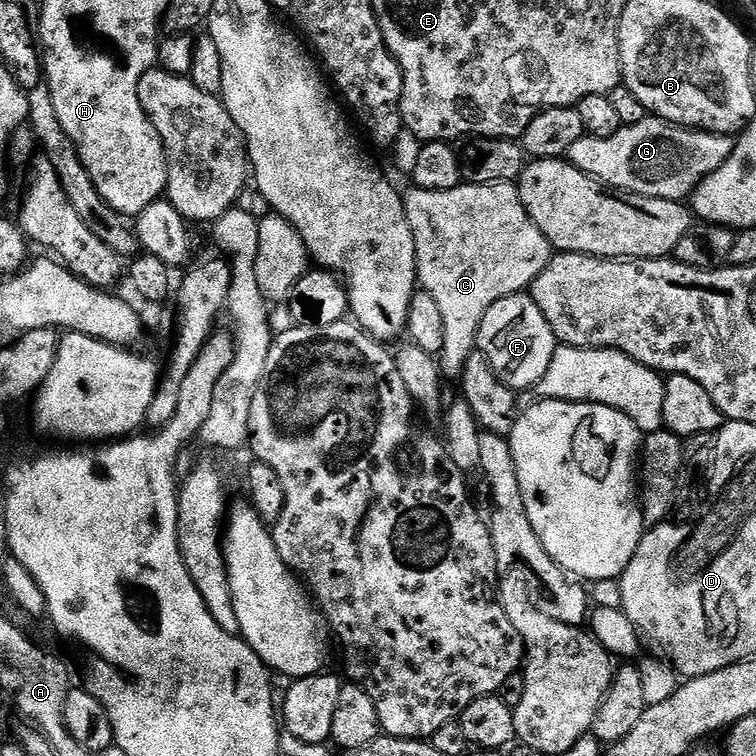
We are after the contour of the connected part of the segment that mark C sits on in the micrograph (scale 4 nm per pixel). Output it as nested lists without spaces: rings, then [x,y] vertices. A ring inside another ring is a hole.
[[[462,182],[454,190],[446,190],[445,192],[422,190],[415,186],[409,187],[409,189],[409,192],[405,191],[403,193],[403,198],[406,218],[410,222],[410,230],[414,234],[416,279],[419,287],[423,289],[423,291],[428,292],[430,298],[434,298],[434,303],[437,304],[439,312],[442,313],[442,322],[446,325],[446,342],[442,342],[442,350],[438,357],[440,367],[447,377],[448,375],[459,377],[461,373],[463,373],[466,362],[472,357],[473,352],[477,351],[478,345],[476,339],[480,333],[482,318],[486,318],[486,310],[490,310],[490,306],[494,306],[494,302],[498,302],[502,298],[506,298],[507,296],[519,296],[525,290],[531,289],[534,278],[538,278],[538,274],[542,274],[542,270],[546,270],[546,266],[551,262],[554,249],[552,243],[546,238],[546,234],[542,234],[542,230],[538,230],[538,226],[534,226],[530,214],[526,214],[526,206],[522,206],[520,190],[515,183],[469,184]]]

